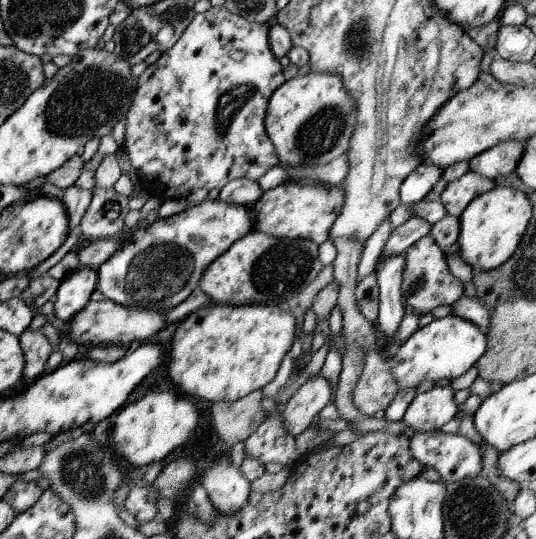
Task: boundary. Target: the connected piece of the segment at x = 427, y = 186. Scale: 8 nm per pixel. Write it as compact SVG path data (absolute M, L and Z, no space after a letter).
M419 164L399 185L400 204L415 204L425 198L441 174L442 170L434 164Z

